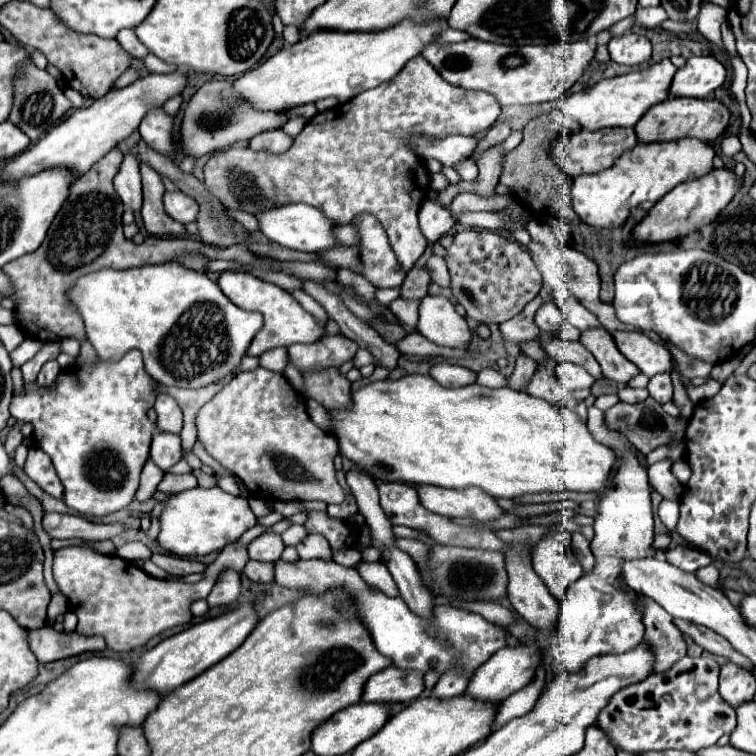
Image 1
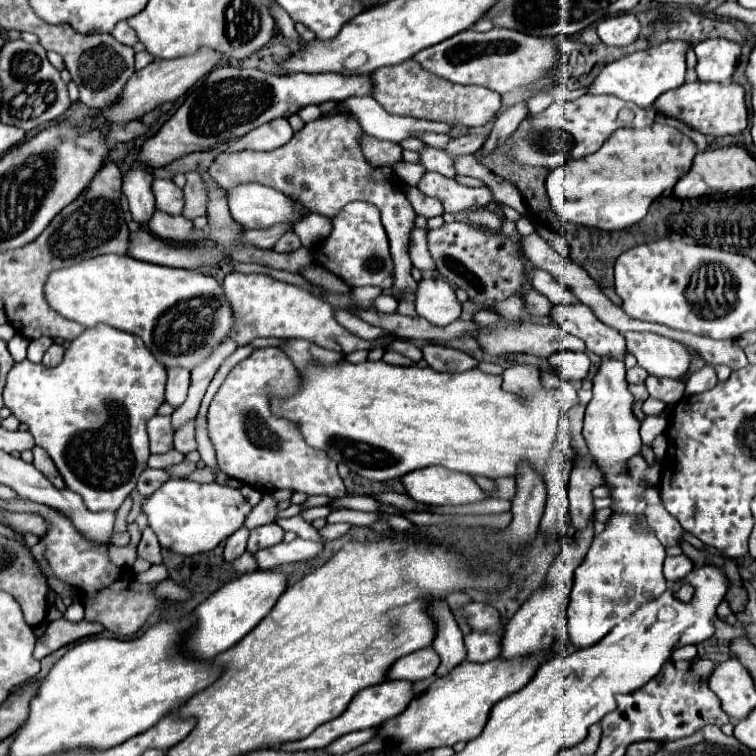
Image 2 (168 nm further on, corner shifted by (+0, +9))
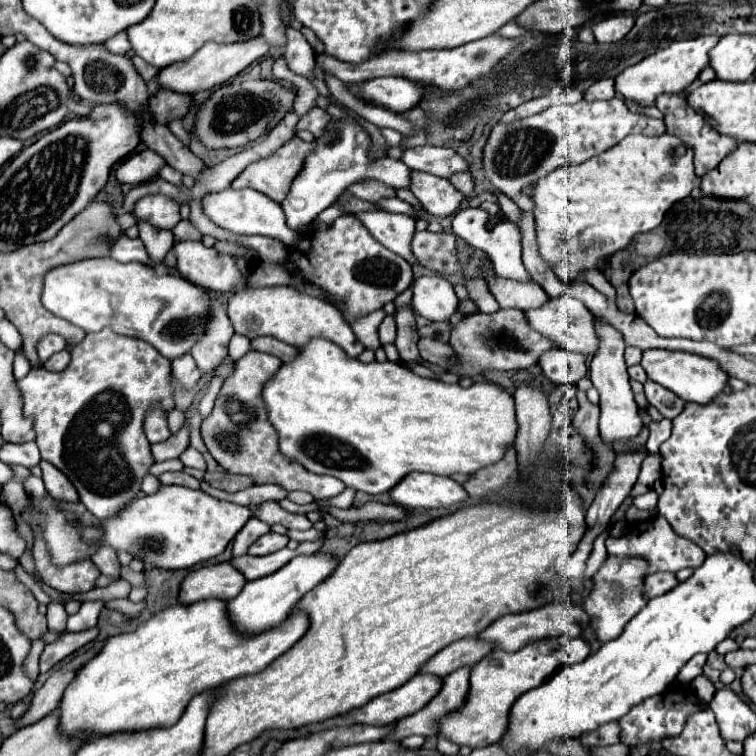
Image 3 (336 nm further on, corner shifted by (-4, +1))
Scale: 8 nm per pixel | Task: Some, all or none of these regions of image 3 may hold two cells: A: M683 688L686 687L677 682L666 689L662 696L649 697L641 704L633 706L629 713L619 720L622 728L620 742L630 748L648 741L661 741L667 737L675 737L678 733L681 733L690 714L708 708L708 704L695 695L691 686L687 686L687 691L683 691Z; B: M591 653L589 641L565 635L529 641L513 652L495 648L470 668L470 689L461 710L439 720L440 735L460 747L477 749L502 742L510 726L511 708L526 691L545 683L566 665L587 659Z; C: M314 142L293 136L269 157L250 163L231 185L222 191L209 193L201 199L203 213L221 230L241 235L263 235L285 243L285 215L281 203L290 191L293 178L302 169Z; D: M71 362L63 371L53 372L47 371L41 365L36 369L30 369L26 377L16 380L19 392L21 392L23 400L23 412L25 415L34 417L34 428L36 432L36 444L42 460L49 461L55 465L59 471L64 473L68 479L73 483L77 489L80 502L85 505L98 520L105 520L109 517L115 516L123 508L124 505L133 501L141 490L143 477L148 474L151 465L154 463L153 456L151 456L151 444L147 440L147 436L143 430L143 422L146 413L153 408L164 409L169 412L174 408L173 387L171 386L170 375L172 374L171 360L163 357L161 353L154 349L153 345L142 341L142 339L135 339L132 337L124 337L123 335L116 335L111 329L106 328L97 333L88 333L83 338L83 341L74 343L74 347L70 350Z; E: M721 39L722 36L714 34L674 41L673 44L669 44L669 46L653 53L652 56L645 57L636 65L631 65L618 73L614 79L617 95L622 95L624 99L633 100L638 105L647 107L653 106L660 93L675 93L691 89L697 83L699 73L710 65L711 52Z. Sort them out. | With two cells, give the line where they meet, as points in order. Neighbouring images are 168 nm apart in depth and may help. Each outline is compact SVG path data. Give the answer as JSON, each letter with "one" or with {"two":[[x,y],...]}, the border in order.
{"A":"one","B":"one","C":{"two":[[230,186],[236,189],[254,188],[270,199],[280,203]]},"D":"one","E":"one"}

